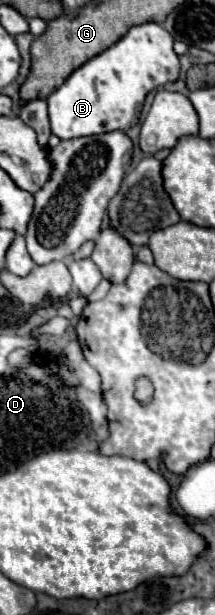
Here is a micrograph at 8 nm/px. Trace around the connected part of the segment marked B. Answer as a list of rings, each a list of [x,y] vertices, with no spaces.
[[[147,22],[147,24],[133,26],[127,32],[127,36],[123,36],[119,42],[115,42],[111,48],[103,50],[89,62],[85,62],[57,90],[49,94],[47,104],[49,104],[51,132],[59,136],[61,140],[77,138],[77,136],[95,136],[95,134],[105,134],[113,130],[127,132],[139,122],[145,96],[157,86],[175,82],[179,78],[179,70],[181,70],[179,56],[175,56],[173,52],[173,36],[161,24]]]

